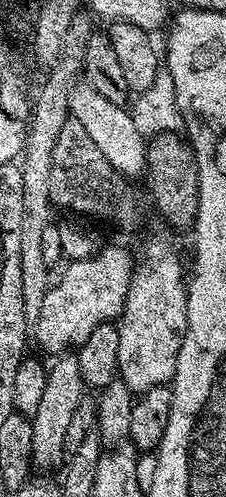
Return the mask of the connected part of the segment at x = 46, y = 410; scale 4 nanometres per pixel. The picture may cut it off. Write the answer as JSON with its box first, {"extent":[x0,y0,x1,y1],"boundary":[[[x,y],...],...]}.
{"extent":[30,355,86,475],"boundary":[[[60,355],[53,361],[56,362],[49,364],[46,369],[42,399],[30,415],[33,427],[32,464],[44,475],[51,474],[51,469],[59,470],[64,464],[64,444],[67,443],[66,431],[70,427],[70,415],[74,415],[78,403],[86,396],[86,386],[78,371],[76,356]]]}

